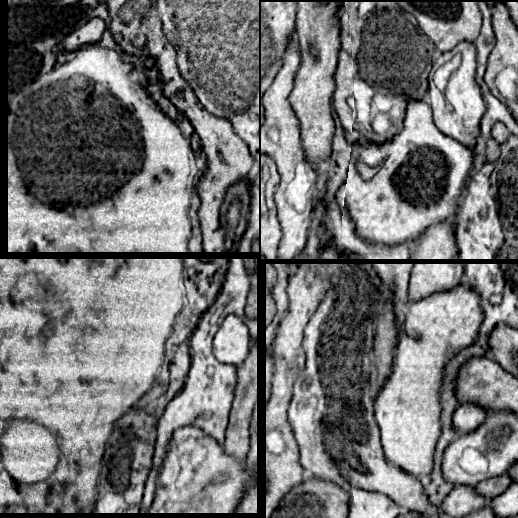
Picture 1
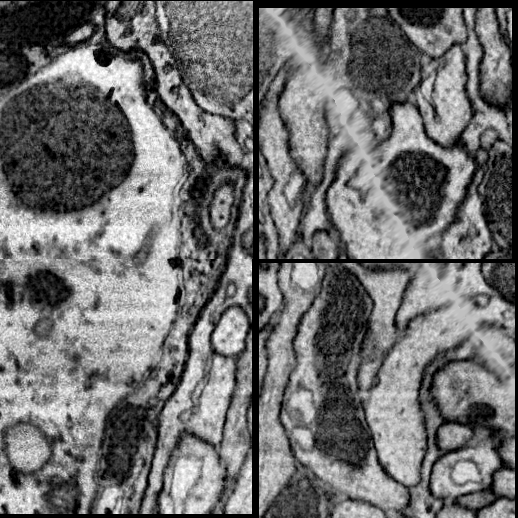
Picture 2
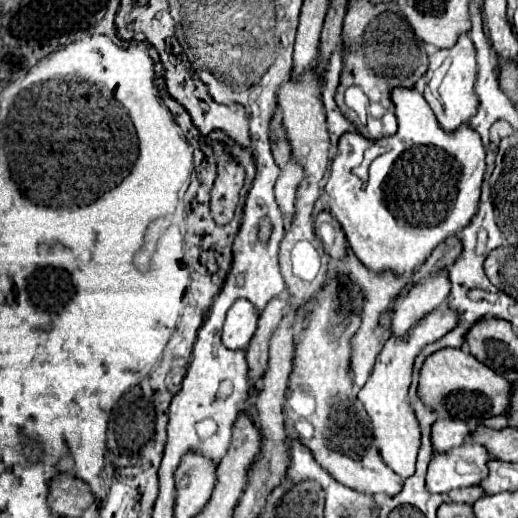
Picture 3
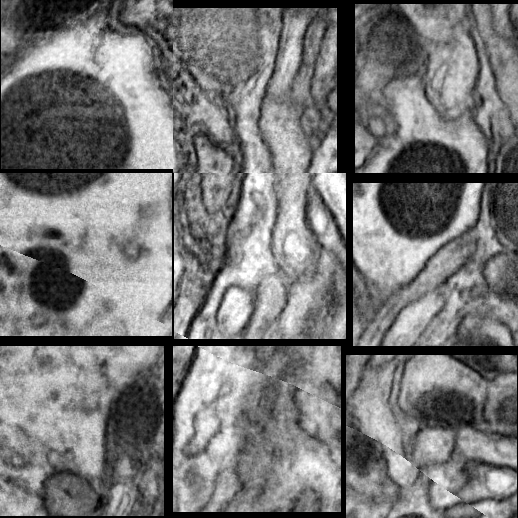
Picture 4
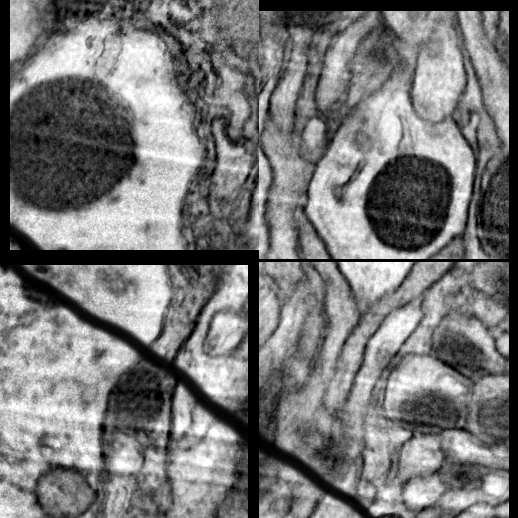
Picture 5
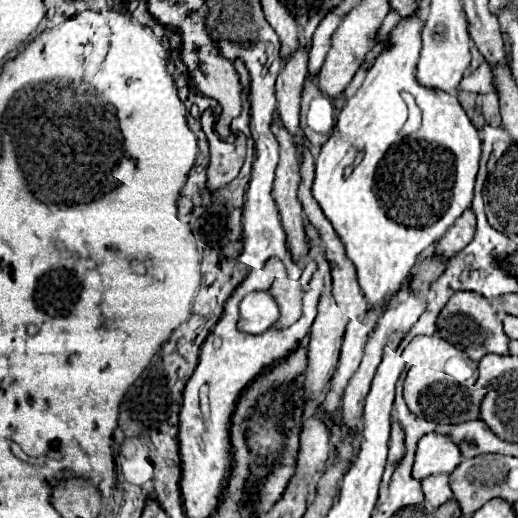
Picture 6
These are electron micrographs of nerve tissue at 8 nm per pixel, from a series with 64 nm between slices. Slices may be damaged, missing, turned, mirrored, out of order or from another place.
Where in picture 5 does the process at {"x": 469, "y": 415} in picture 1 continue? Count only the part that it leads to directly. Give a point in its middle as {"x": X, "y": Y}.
{"x": 420, "y": 457}

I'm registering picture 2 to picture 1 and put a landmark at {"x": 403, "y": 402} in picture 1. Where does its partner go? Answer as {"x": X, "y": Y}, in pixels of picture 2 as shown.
{"x": 397, "y": 414}

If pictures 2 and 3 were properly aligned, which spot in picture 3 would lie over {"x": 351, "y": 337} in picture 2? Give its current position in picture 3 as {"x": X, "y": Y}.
{"x": 352, "y": 330}

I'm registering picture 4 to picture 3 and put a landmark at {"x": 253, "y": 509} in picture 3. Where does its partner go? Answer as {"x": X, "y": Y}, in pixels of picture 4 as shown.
{"x": 256, "y": 506}

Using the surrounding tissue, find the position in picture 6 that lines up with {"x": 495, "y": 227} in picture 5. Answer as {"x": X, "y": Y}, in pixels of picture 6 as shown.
{"x": 502, "y": 207}

